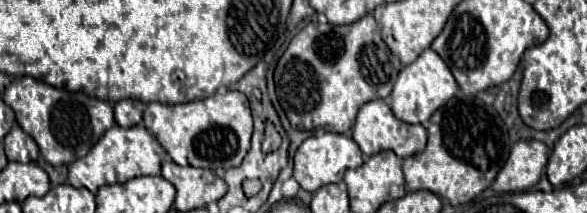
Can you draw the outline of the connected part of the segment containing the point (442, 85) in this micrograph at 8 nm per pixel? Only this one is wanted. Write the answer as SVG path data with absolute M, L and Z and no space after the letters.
M427 48L413 64L401 68L399 78L393 84L393 92L391 92L391 110L403 122L425 124L437 108L441 108L449 98L453 98L455 92L457 92L457 82L451 70L435 50Z

